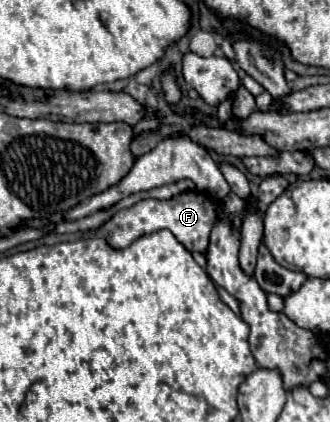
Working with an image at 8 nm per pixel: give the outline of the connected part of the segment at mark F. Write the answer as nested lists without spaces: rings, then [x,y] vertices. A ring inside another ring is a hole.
[[[187,191],[187,193],[175,195],[175,197],[165,199],[165,201],[159,201],[159,199],[141,199],[133,207],[117,211],[111,219],[107,219],[97,229],[97,233],[105,235],[107,243],[113,249],[125,249],[135,239],[139,239],[143,235],[155,233],[159,229],[169,229],[175,235],[175,239],[179,243],[183,243],[191,253],[205,255],[207,247],[209,247],[209,233],[211,233],[213,225],[219,220],[218,205],[215,203],[211,197],[201,195],[197,191]]]

